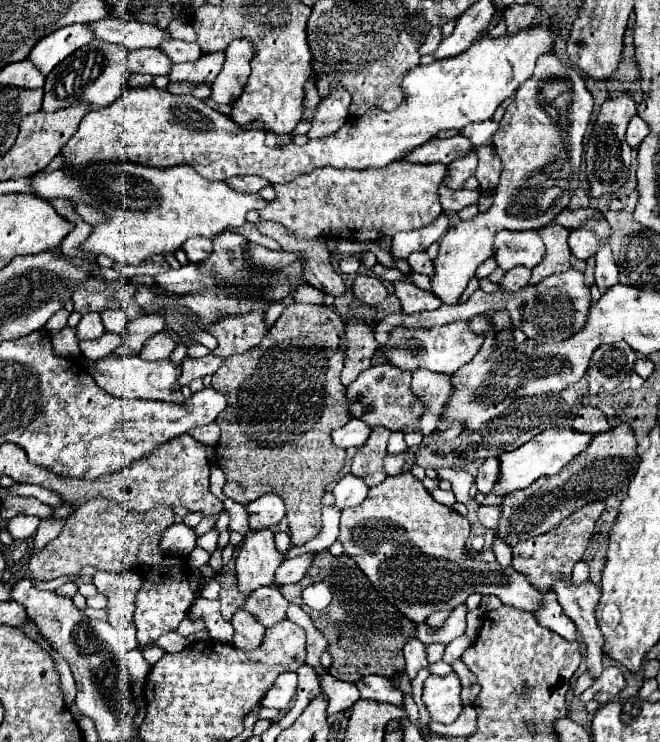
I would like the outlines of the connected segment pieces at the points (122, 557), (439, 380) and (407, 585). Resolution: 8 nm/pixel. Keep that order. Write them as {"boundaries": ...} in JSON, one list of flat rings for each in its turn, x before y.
{"boundaries":[[[104,497,92,499,68,517,54,541,50,541,38,555,32,555,30,573,34,579,50,581,50,575,76,575,86,565,108,573,126,573,136,569,142,575,142,587,136,593,134,623,138,629,138,643,146,645,160,635,174,631,178,623,186,619,192,603,196,601,196,593,190,589,190,569,184,569,190,568,187,559,160,551,162,535,172,523,172,507,158,507,140,515,126,511]],[[416,369,412,373,412,391,424,401,426,411,424,411,424,417,420,419,420,427,406,429,406,433,410,431,418,431,422,435,434,433,436,423,442,417,442,409,452,395,452,389,454,385,450,375,432,373,428,369]],[[404,473,372,487,362,505,342,511,338,541,376,591,416,623,426,621,436,611,456,609,472,593,496,595,504,605,536,613,542,593,514,567,468,559,468,535,470,523,466,517,436,503,422,481]]]}

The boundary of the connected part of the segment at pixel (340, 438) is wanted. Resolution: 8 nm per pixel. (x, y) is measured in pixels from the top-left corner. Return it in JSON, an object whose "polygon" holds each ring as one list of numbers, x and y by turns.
{"polygon":[[358,417,350,419,344,427,332,431,332,441,342,447,342,449,348,449,348,447,360,447,364,445,364,441,368,439,368,433,372,429]]}

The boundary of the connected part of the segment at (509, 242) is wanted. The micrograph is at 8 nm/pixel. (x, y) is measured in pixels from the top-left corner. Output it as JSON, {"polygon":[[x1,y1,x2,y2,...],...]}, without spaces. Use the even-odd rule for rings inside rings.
{"polygon":[[498,231,494,243,494,259,504,271,514,269,518,265,532,269,546,257,546,247,538,231]]}

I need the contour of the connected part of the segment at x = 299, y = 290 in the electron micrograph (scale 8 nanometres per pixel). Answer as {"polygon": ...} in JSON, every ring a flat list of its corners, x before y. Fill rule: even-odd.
{"polygon":[[296,287,296,291,294,291,294,301,298,301,300,299,300,303,302,301,306,301,306,303,322,303,322,299,324,299,324,295,322,295,322,291,318,291,318,289,312,289,312,287]]}

